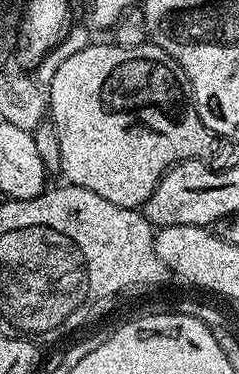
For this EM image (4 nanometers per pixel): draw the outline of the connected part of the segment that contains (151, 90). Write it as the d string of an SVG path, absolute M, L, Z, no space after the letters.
M89 44L82 48L82 52L74 52L70 60L66 60L58 67L58 72L54 72L54 80L46 88L46 106L50 111L50 121L56 127L58 136L58 148L62 152L62 168L60 174L63 175L71 185L81 186L90 192L98 192L102 200L110 200L110 204L119 206L131 206L133 208L143 207L144 201L151 196L158 180L164 175L164 171L175 166L178 162L185 162L191 158L201 160L211 159L211 154L215 152L218 139L202 124L202 120L196 111L196 105L192 103L192 95L186 85L184 70L171 58L162 48L154 44L107 44L108 46L96 46Z

